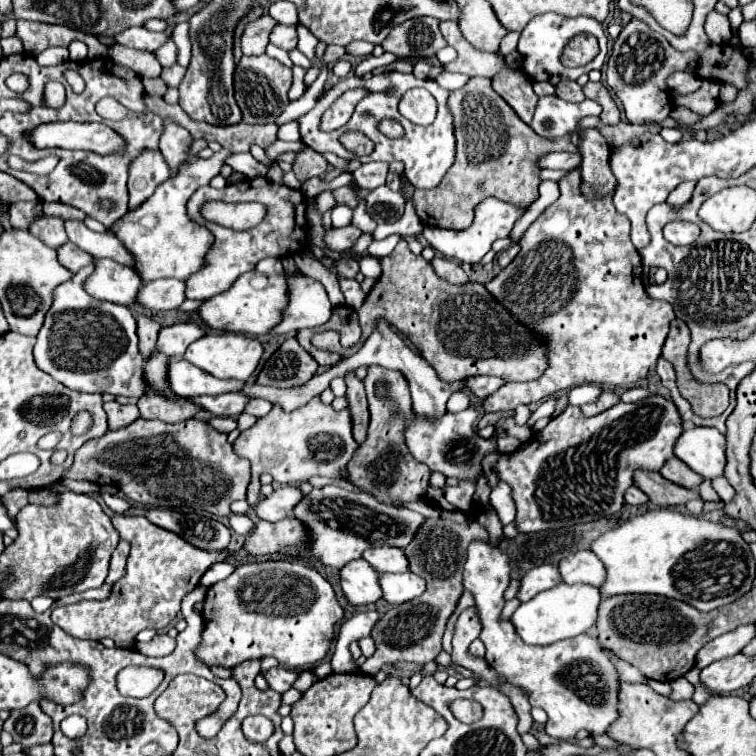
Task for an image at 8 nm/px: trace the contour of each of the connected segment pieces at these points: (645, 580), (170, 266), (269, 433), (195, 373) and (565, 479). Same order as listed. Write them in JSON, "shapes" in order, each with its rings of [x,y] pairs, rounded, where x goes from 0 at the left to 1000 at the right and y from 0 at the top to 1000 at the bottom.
{"shapes":[[[[885,672],[845,680],[837,688],[829,688],[821,696],[795,706],[782,720],[782,730],[792,735],[803,754],[803,767],[792,778],[798,791],[816,786],[872,786],[903,794],[927,810],[940,810],[946,804],[967,799],[970,794],[978,794],[996,778],[999,767],[996,733],[972,698],[962,698],[948,690],[935,690],[911,680],[898,680]]],[[[300,198],[282,204],[276,212],[253,206],[237,220],[237,228],[231,233],[205,249],[202,259],[194,267],[184,270],[184,275],[179,278],[171,278],[144,302],[147,310],[168,328],[168,333],[176,336],[176,354],[179,360],[184,360],[184,365],[189,365],[189,373],[210,368],[245,370],[269,352],[269,341],[282,320],[282,312],[279,307],[274,307],[271,299],[263,299],[250,291],[245,270],[261,249],[274,246],[276,238],[290,230],[300,206]]],[[[422,524],[388,545],[377,545],[369,534],[361,534],[361,542],[343,553],[329,569],[319,571],[308,590],[313,603],[332,611],[332,638],[327,643],[329,669],[343,664],[343,630],[348,624],[358,627],[369,640],[403,638],[409,630],[451,632],[470,593],[472,585],[464,577],[464,545],[443,545],[440,537],[427,534]]],[[[242,474],[224,476],[221,505],[226,516],[242,526],[255,526],[269,521],[298,521],[298,519],[313,519],[316,513],[321,513],[321,505],[290,503],[290,500],[274,497],[274,492],[258,487],[255,481],[247,481],[247,476]]],[[[861,524],[840,534],[819,532],[811,540],[776,553],[763,537],[750,534],[750,540],[734,550],[718,569],[702,579],[694,593],[679,601],[663,603],[657,614],[649,616],[660,627],[660,635],[676,643],[676,656],[684,672],[681,696],[684,704],[716,704],[737,701],[758,693],[774,693],[792,688],[798,683],[816,680],[824,669],[824,653],[837,640],[840,622],[872,622],[890,603],[890,585],[901,574],[901,553],[890,532]]]]}

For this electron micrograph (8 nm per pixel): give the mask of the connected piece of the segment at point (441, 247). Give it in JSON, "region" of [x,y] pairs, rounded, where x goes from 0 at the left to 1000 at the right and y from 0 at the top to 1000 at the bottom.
{"region":[[[644,262],[636,265],[628,275],[628,291],[620,302],[615,304],[589,304],[589,302],[575,302],[575,299],[565,299],[560,304],[560,315],[567,320],[570,328],[575,328],[578,333],[583,333],[586,339],[597,341],[597,344],[607,344],[607,347],[623,347],[631,349],[647,331],[649,323],[660,315],[671,315],[676,302],[681,294],[698,278],[700,272],[683,274],[655,262]]]}

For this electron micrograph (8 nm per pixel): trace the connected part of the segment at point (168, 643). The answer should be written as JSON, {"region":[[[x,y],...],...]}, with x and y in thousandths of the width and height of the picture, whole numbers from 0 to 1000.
{"region":[[[208,839],[200,849],[181,852],[181,860],[192,868],[221,868],[231,860],[231,847],[224,844],[221,839]]]}

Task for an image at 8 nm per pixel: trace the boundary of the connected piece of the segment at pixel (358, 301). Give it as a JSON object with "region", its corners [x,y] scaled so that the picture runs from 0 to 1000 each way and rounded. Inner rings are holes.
{"region":[[[448,370],[451,373],[451,384],[456,389],[456,397],[459,397],[459,405],[464,407],[478,407],[480,397],[485,394],[485,389],[478,384],[478,378],[472,376],[472,370]]]}

